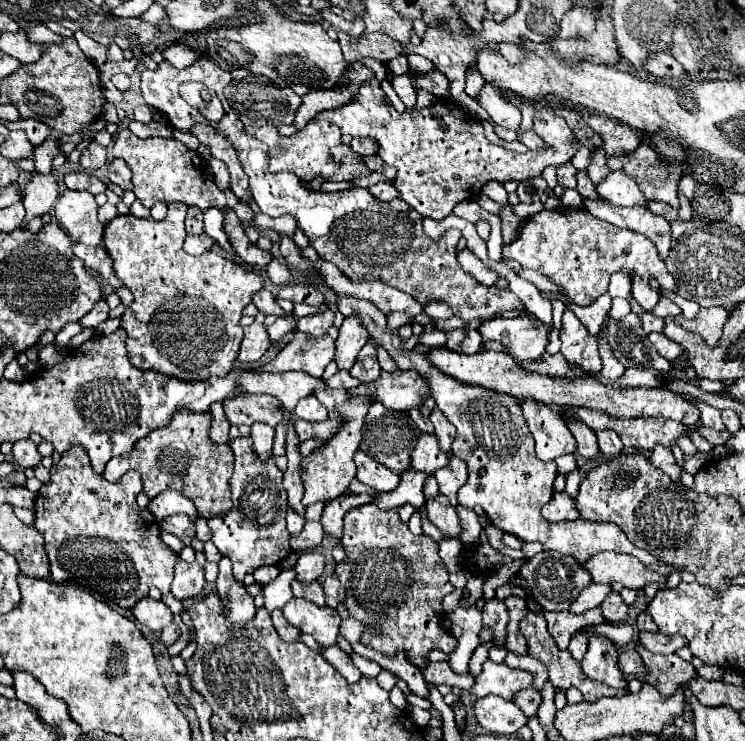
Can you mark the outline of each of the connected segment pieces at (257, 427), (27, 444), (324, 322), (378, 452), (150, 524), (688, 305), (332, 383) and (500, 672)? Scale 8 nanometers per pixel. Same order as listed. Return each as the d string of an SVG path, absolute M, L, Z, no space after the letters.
M255 422L251 426L251 440L253 440L253 450L259 460L269 460L271 458L271 446L273 446L273 436L275 430L263 422Z
M29 438L19 440L13 444L13 462L21 468L35 468L41 462L41 454L37 450L37 444Z
M331 310L313 314L313 316L299 318L297 332L303 332L303 334L313 336L313 338L319 338L319 336L323 336L323 334L327 332L327 328L333 324L333 318L335 318L335 314L333 314Z
M375 402L369 408L369 414L363 424L363 440L361 440L361 450L377 460L379 464L385 464L387 468L395 472L405 472L407 462L409 462L409 452L415 448L415 440L421 436L419 428L415 428L415 422L409 418L407 412L395 412L389 408L383 408L381 402Z
M71 448L51 468L51 482L41 486L35 500L35 528L45 538L45 550L51 562L51 578L55 582L79 584L93 596L109 604L137 604L139 598L149 594L151 586L157 586L163 594L169 592L173 580L173 568L181 560L179 554L165 548L159 538L161 530L155 516L149 510L137 506L135 496L141 492L139 472L127 472L119 482L111 484L103 476L95 474L83 448Z
M663 290L660 294L675 302L680 307L681 314L687 319L694 318L700 310L700 306L696 302L682 298L674 292Z
M339 370L333 378L327 380L327 386L329 386L329 388L357 388L359 384L361 384L361 382L355 380L355 378L349 374L349 370Z
M487 660L483 664L481 674L475 678L475 684L471 688L471 694L477 698L497 694L505 700L513 700L517 692L531 688L535 676L531 672L509 668L507 664L495 664Z

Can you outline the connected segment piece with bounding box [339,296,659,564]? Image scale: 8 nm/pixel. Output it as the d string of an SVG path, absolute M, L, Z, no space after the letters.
M351 296L339 298L339 312L343 316L357 316L361 324L367 328L373 342L381 344L401 370L413 368L417 372L425 372L425 376L429 378L431 394L437 402L437 408L457 428L457 436L453 440L453 454L467 462L469 478L465 486L459 490L459 502L463 506L481 506L485 510L487 520L503 532L519 536L523 542L541 542L543 550L569 554L581 564L595 552L625 552L639 558L643 564L659 562L647 550L641 550L635 544L631 544L625 538L625 534L619 532L619 528L615 528L615 524L589 522L581 517L557 524L543 520L541 508L553 496L557 464L541 462L535 456L535 440L523 418L521 404L515 398L487 388L459 384L457 380L451 380L449 376L427 364L423 354L403 350L399 334L387 328L387 316L367 300L357 300Z

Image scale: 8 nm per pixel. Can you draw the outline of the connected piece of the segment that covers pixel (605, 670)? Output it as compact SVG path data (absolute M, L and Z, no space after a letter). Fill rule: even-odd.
M589 636L589 648L585 658L581 660L583 672L587 672L589 678L603 682L613 688L627 688L627 680L623 672L619 672L617 666L617 648L609 638L603 636Z

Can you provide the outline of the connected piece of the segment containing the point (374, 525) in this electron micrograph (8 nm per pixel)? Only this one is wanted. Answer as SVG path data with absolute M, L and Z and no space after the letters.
M365 504L345 514L341 544L347 556L343 562L335 566L335 576L345 586L343 606L347 608L349 616L365 626L359 640L361 644L381 652L383 656L395 656L399 652L405 652L409 660L419 668L423 668L429 650L437 648L443 652L451 652L457 646L457 640L451 636L451 632L443 628L445 612L441 608L443 598L451 594L455 588L449 582L449 572L445 570L445 564L437 554L437 542L433 538L425 534L421 536L411 534L407 524L399 520L395 508L379 510L373 504Z

